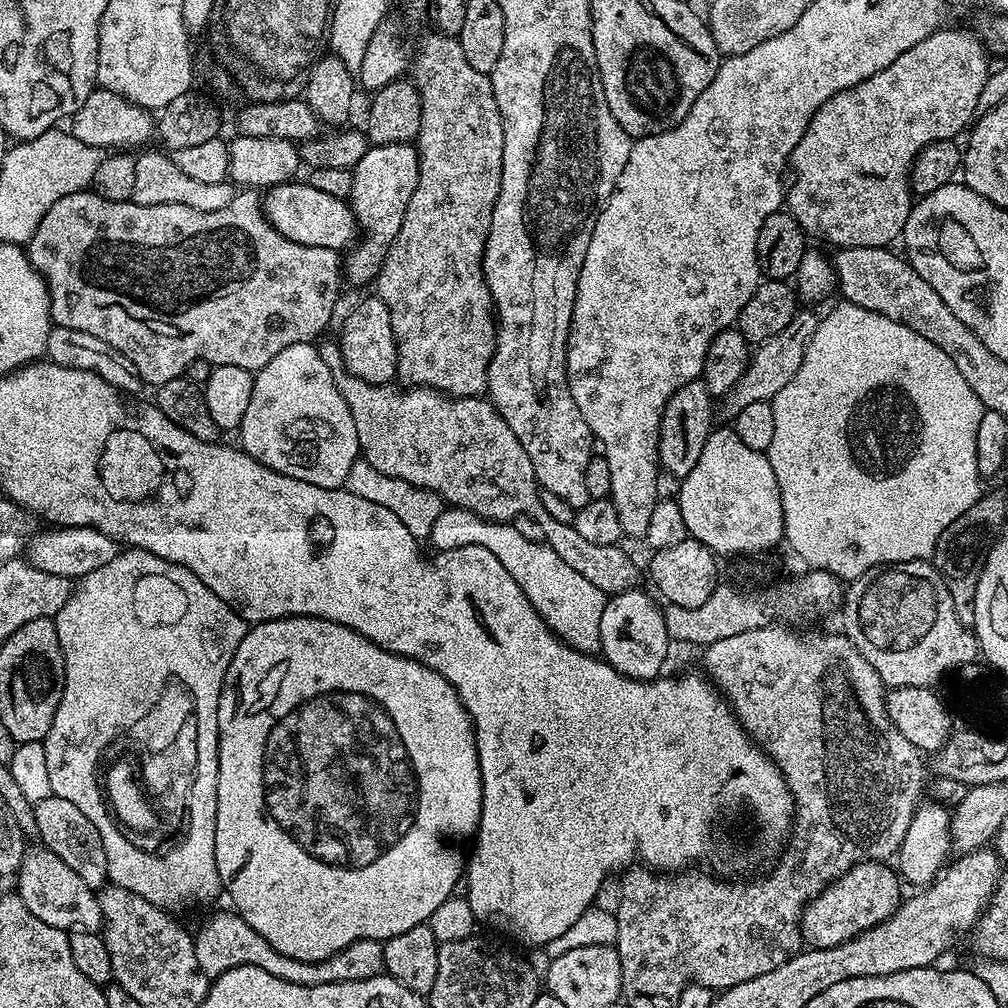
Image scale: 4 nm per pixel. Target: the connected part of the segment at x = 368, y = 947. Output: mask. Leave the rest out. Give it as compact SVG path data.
M235 911L216 912L195 933L194 954L198 954L198 966L202 966L202 974L215 978L226 974L226 970L234 970L238 966L258 966L258 970L266 970L266 974L274 974L274 978L286 978L286 982L296 982L298 986L326 986L330 982L358 982L366 978L374 978L384 972L384 945L379 940L355 940L325 960L318 962L298 962L298 958L286 958L286 954L278 954L270 942L254 926L250 926Z

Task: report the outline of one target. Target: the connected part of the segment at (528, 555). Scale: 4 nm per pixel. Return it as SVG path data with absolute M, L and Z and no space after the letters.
M445 507L438 515L430 535L430 543L436 552L458 550L458 546L486 546L502 566L506 566L510 578L522 586L522 594L530 598L534 610L546 622L546 626L568 647L596 654L600 652L600 627L606 594L598 590L582 574L574 574L558 554L543 542L530 542L518 534L515 523L499 520L484 520L465 508Z

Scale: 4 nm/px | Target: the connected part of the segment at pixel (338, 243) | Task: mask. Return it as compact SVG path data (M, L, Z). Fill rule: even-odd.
M307 182L275 184L263 193L262 203L264 217L280 234L290 238L290 242L298 242L302 246L344 250L357 239L358 225L351 203L334 198L322 190L314 190L314 186Z

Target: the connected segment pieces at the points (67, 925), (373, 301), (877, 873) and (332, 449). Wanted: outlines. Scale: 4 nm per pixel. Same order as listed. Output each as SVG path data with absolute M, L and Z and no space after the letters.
M32 846L27 849L20 863L20 873L16 875L15 891L20 901L34 914L34 918L42 918L46 926L63 928L73 932L100 932L104 923L104 915L100 909L97 893L58 854L54 854L43 846Z
M369 294L365 300L360 300L348 312L344 325L340 328L338 337L340 353L344 359L344 367L350 374L362 378L371 384L391 385L397 379L396 363L396 339L390 320L390 310L386 302L382 302L379 296Z
M863 860L849 872L843 872L831 884L824 885L804 905L800 913L800 934L808 948L833 948L852 940L859 932L889 920L902 903L901 877L891 863Z
M312 342L286 346L286 350L270 358L270 362L266 362L255 377L250 406L246 406L246 414L238 429L239 447L250 454L250 458L262 462L278 474L286 474L302 482L314 482L314 486L345 487L350 468L361 459L358 430L354 430L354 414L350 414L346 398L342 398L338 390L330 366L322 362L319 347Z

